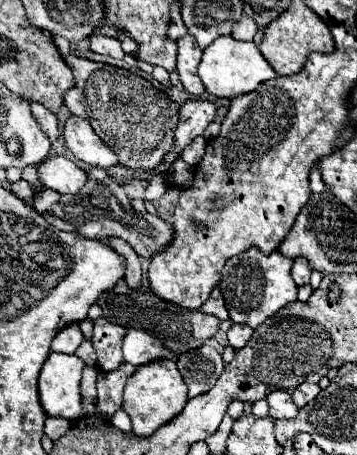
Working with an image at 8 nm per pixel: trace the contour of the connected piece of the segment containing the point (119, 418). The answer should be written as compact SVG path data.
M121 409L111 417L111 423L113 423L117 429L123 429L125 433L131 431L131 419L129 419L129 415L127 415L125 411L121 411Z

